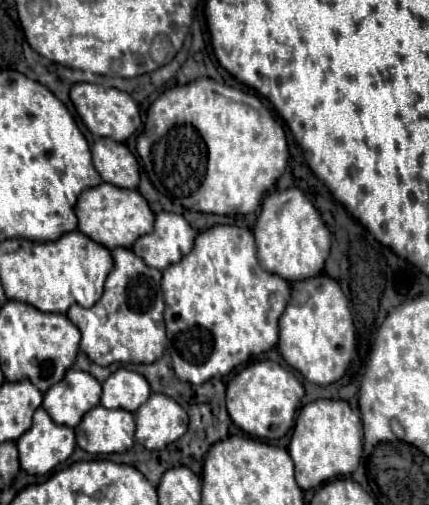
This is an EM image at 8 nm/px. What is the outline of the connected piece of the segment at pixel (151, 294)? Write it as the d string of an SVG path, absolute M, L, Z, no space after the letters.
M112 249L112 259L114 259L114 267L106 277L106 285L104 285L104 295L102 299L90 307L84 309L80 305L72 305L70 307L70 321L80 329L82 339L80 339L80 349L96 363L102 367L108 367L112 363L154 363L156 359L162 357L164 347L166 347L166 329L164 329L164 297L160 291L160 281L162 281L162 273L158 269L150 269L148 265L144 265L144 261L140 257L136 257L130 249Z

